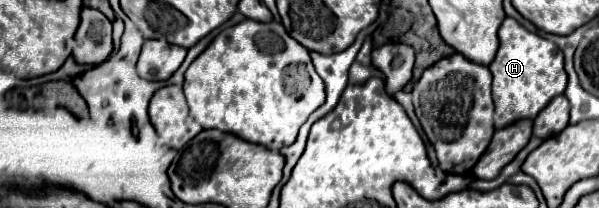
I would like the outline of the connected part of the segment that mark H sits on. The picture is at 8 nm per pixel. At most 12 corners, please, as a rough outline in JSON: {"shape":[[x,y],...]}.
{"shape":[[512,17],[490,63],[494,125],[566,89],[562,51]]}

